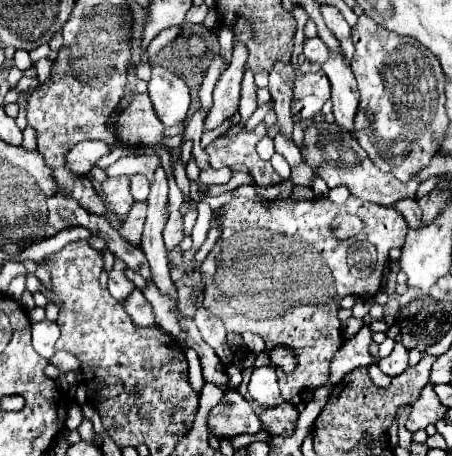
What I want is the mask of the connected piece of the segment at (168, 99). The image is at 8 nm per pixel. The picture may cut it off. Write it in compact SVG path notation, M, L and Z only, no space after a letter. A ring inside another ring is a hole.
M152 66L148 94L164 126L178 126L184 122L190 106L190 90L180 76L162 66Z

